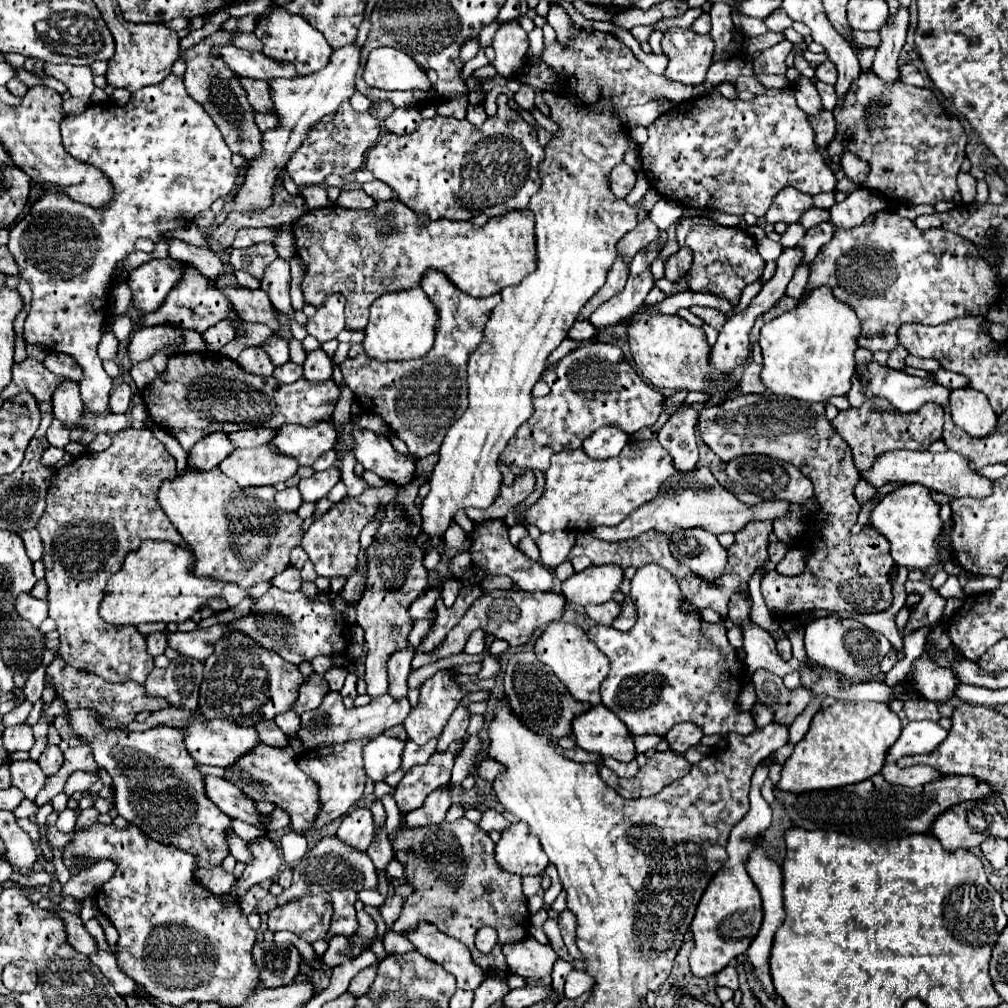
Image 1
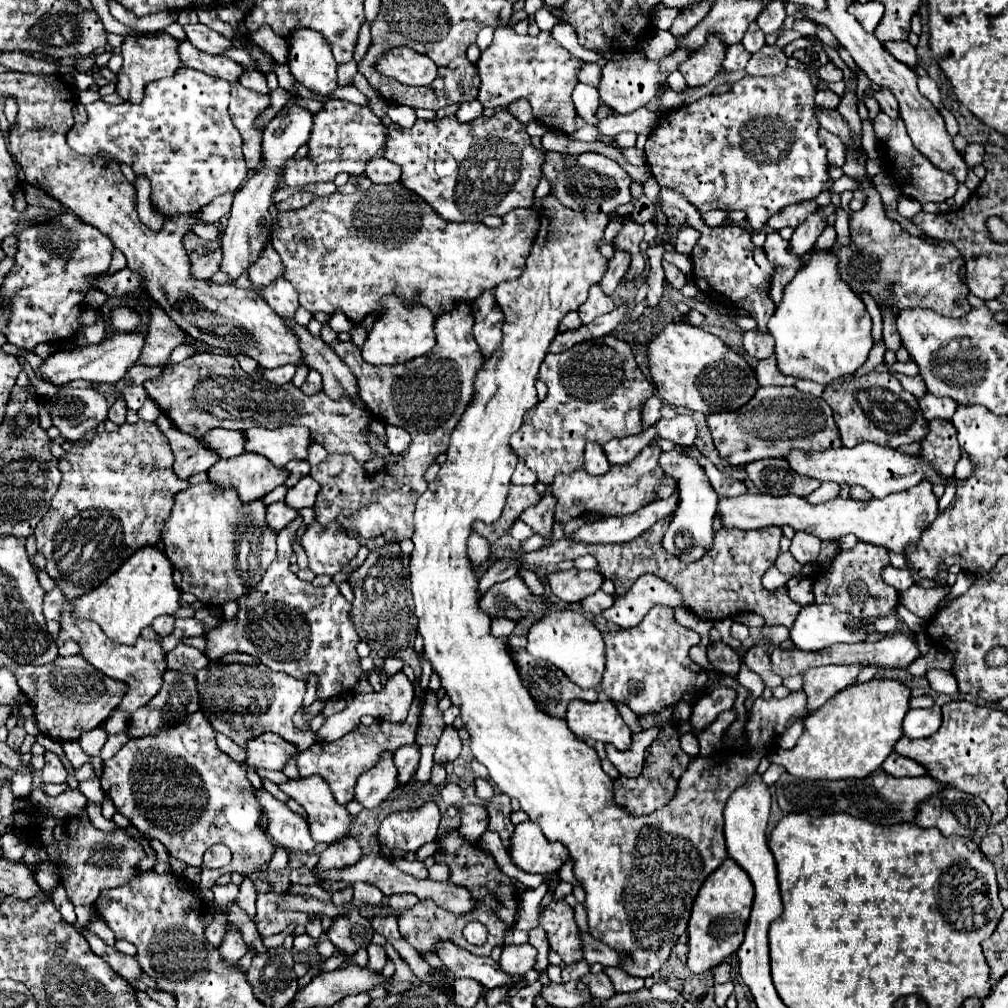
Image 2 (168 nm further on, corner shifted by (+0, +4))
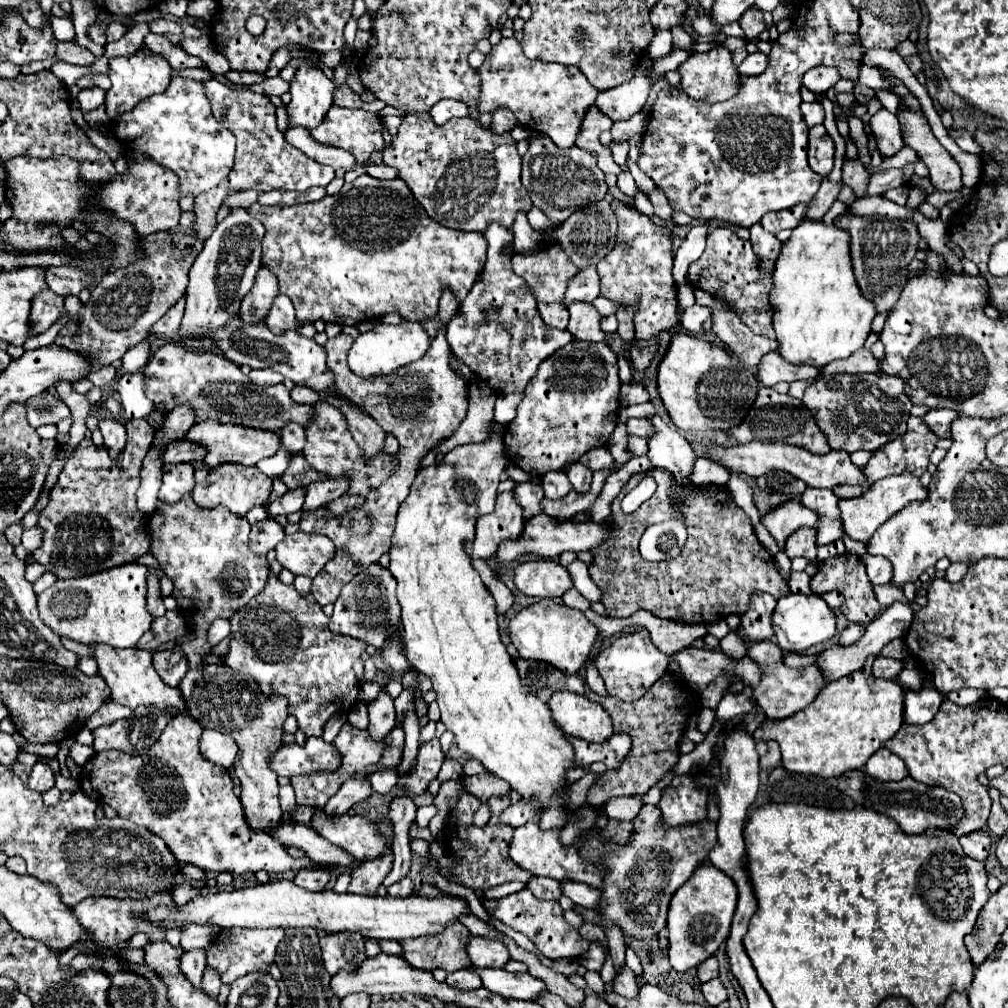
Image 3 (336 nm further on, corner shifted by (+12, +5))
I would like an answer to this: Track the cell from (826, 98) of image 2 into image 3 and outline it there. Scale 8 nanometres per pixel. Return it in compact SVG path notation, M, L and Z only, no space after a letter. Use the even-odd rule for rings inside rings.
M812 101L812 103L802 103L802 115L808 127L814 127L818 123L824 123L824 107L820 101Z

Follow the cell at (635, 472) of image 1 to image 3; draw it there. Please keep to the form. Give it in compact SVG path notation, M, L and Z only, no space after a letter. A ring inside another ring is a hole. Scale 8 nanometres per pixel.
M552 471L542 477L544 495L548 499L562 499L572 491L572 483L568 483L568 477L564 471Z

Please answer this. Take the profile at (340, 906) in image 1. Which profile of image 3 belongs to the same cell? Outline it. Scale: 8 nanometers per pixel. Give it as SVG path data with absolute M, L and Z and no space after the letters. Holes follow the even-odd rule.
M340 931L320 937L322 961L330 975L336 975L338 969L354 969L364 959L364 937L354 931Z

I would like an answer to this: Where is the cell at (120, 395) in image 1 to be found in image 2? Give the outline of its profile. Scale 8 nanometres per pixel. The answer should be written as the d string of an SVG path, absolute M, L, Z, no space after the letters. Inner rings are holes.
M116 398L114 406L108 412L108 420L112 420L114 424L126 424L126 402L122 398Z

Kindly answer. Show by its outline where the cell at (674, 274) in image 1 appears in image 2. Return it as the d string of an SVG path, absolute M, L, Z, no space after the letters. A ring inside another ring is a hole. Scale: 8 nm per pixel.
M688 226L680 228L678 234L676 234L676 244L674 244L676 252L690 254L692 248L694 248L694 244L698 242L698 236L700 236L700 232L696 232L694 228L688 228Z

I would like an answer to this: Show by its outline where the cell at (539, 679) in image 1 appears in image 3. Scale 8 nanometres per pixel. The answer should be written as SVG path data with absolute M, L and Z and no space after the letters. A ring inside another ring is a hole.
M518 659L516 667L520 671L522 685L526 685L526 689L544 703L548 703L548 699L556 691L572 691L578 695L586 693L580 673L564 675L562 671L550 667L548 663L532 663L524 659Z

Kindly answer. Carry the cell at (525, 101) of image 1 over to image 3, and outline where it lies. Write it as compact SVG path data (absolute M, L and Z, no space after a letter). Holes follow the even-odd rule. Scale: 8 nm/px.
M500 107L492 113L492 129L496 129L496 133L506 133L516 125L516 117L508 107Z

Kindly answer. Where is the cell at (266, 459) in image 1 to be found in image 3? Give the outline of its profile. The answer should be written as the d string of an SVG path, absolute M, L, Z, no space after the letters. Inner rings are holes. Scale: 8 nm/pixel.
M224 463L212 469L208 479L194 487L192 497L200 507L216 507L220 503L220 505L226 505L234 515L244 517L254 505L262 505L268 499L270 491L272 491L272 479L262 471L258 471L258 467Z

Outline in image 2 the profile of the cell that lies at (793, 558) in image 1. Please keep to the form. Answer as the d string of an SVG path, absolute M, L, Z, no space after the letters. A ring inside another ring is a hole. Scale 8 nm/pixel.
M796 532L796 536L792 538L790 552L800 564L808 564L812 560L816 562L816 558L820 554L820 544L822 544L820 538L806 534L806 532Z

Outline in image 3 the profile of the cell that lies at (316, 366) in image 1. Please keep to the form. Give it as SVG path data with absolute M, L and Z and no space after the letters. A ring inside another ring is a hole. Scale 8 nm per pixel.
M296 385L296 387L290 391L290 395L292 395L292 399L294 399L296 403L316 405L316 403L320 401L320 395L318 395L314 389L306 387L306 385Z

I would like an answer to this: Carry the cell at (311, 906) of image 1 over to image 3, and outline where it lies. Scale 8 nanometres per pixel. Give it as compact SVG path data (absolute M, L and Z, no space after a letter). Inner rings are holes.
M232 927L224 929L208 947L206 947L206 957L208 965L220 971L220 977L224 983L234 983L238 977L252 973L252 971L268 971L270 961L274 959L276 945L284 937L284 929L242 929L242 927Z

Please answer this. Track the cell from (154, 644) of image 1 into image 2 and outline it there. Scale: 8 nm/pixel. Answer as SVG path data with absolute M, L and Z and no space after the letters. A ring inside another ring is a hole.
M158 616L154 622L152 622L152 628L164 638L168 634L172 634L174 630L174 616Z

